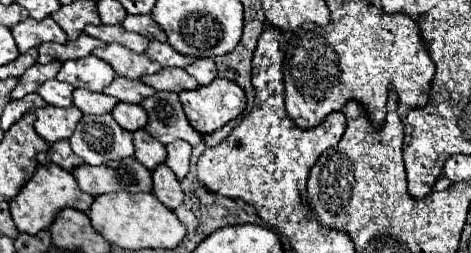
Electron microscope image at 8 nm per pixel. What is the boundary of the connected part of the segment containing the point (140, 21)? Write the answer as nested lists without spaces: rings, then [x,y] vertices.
[[[126,16],[122,26],[130,32],[136,32],[136,34],[142,34],[146,36],[148,40],[158,40],[158,42],[166,42],[166,34],[164,30],[152,20],[152,16]]]

